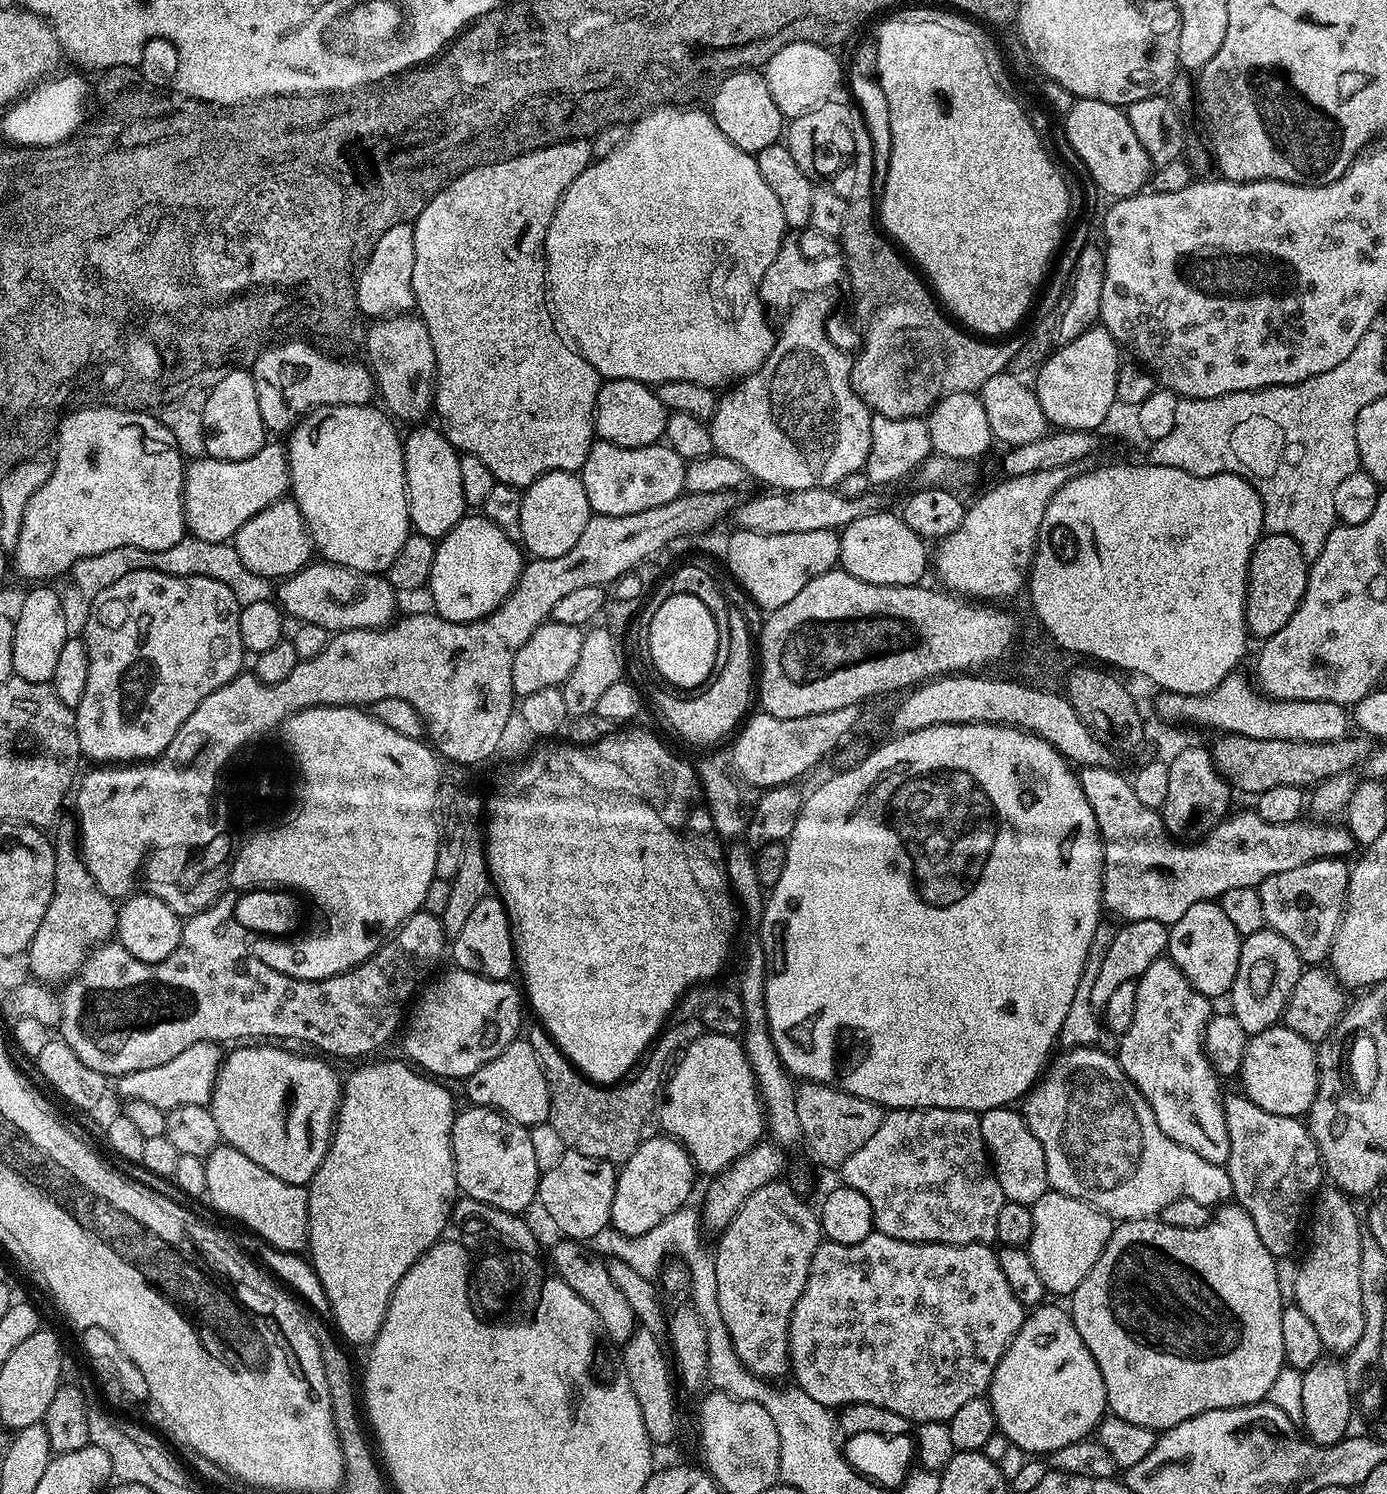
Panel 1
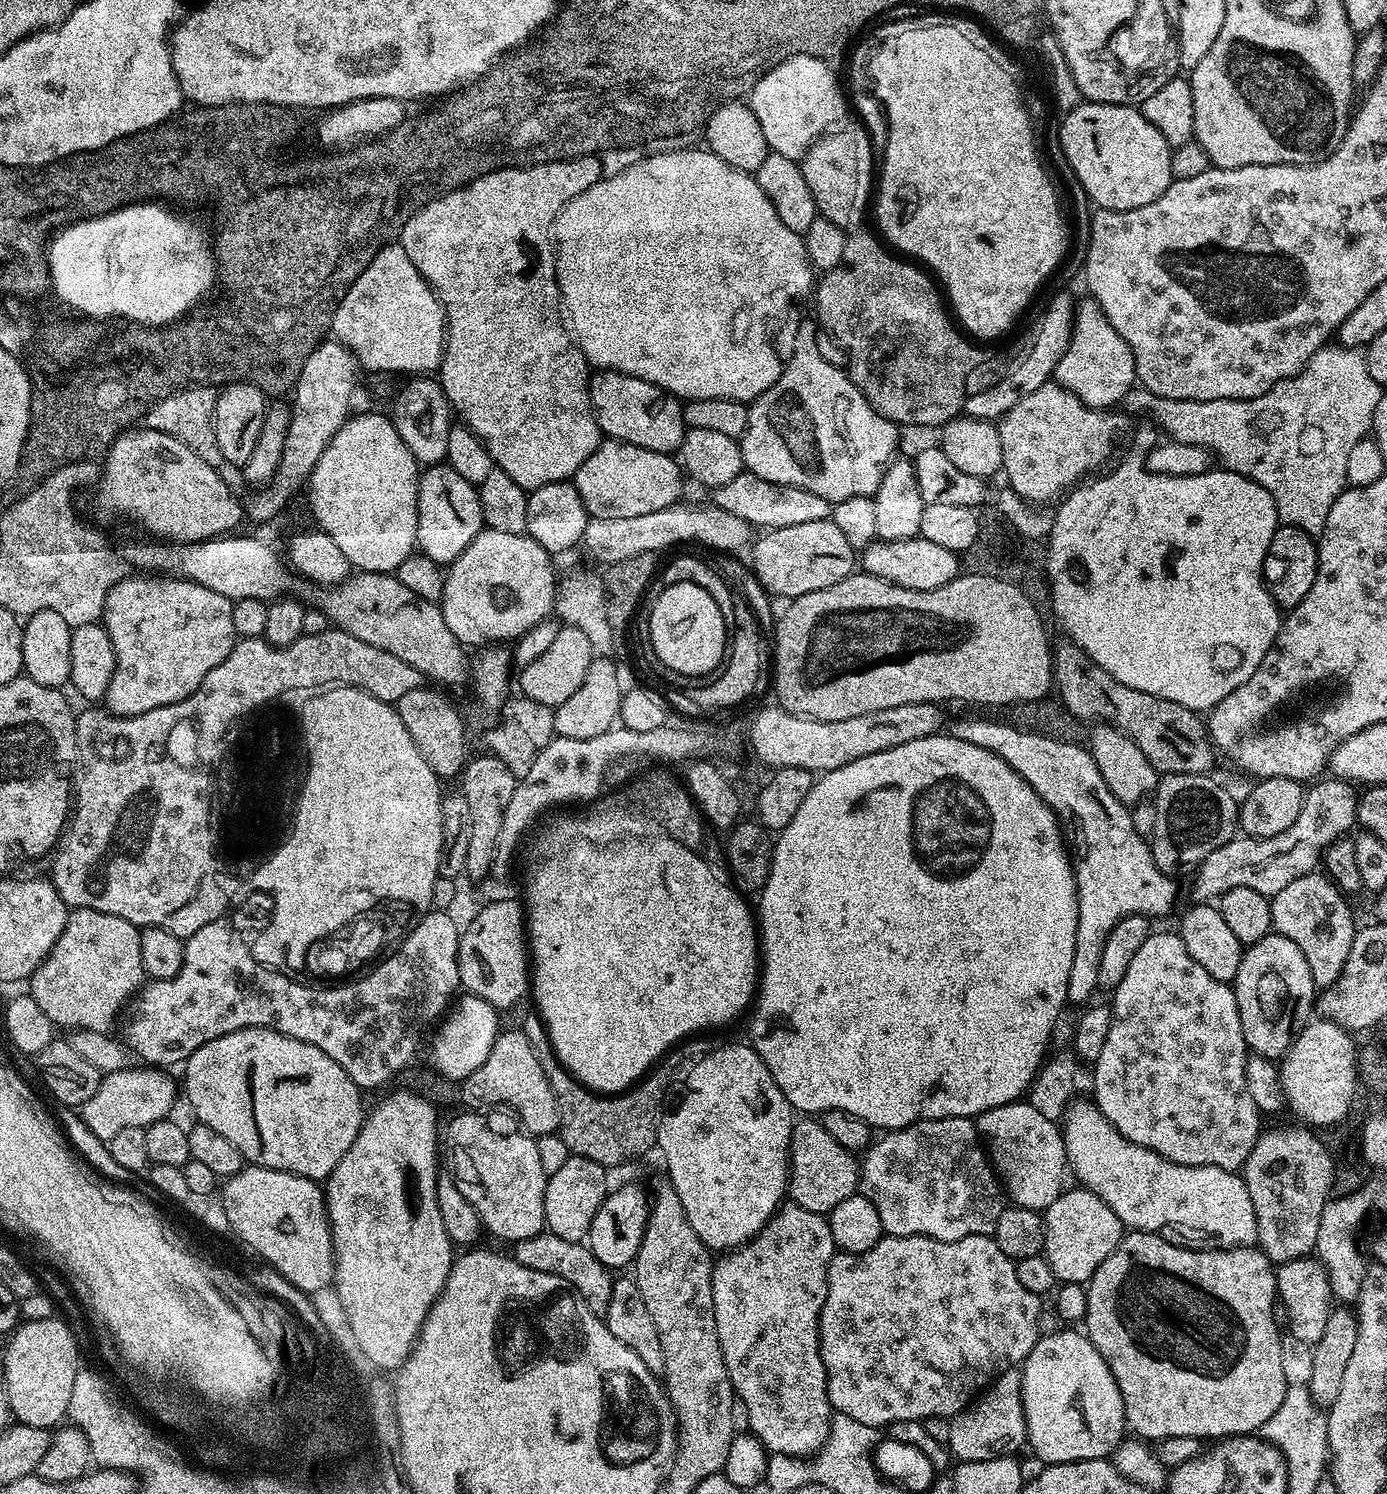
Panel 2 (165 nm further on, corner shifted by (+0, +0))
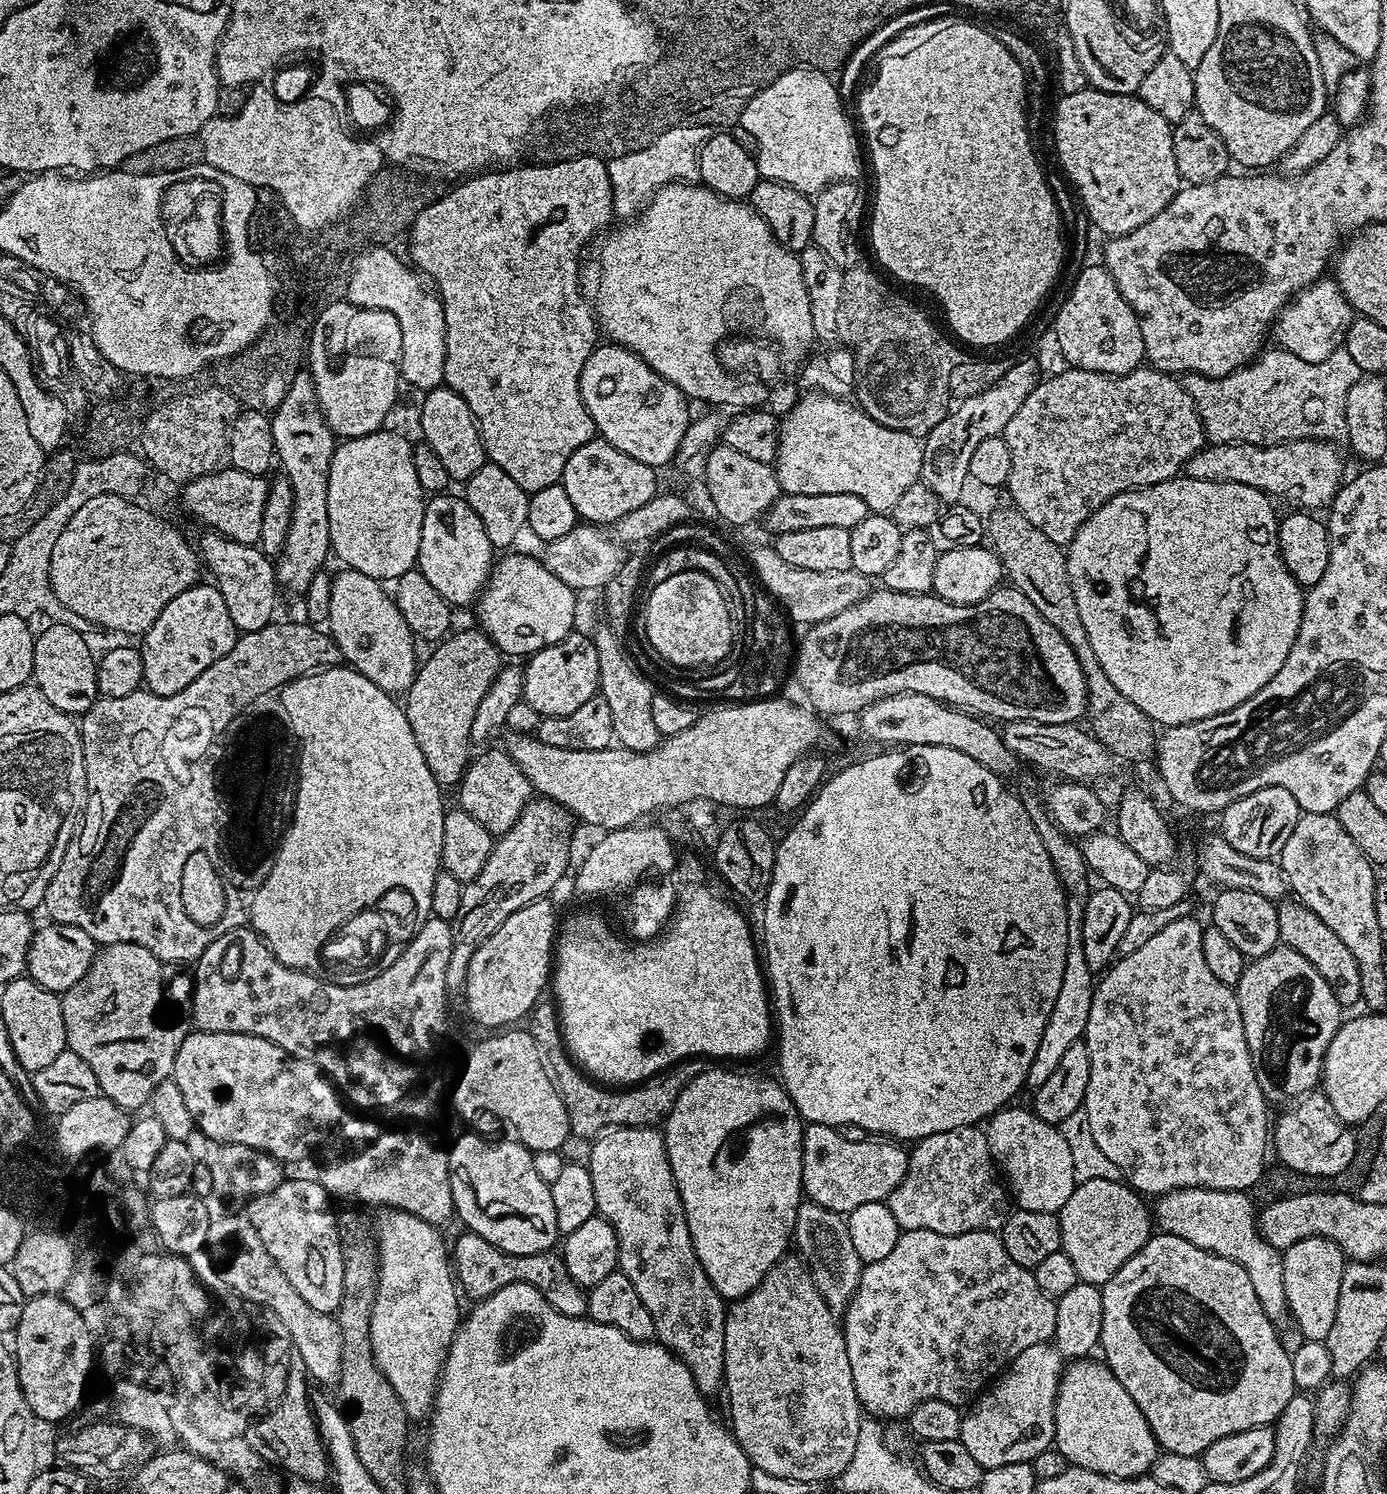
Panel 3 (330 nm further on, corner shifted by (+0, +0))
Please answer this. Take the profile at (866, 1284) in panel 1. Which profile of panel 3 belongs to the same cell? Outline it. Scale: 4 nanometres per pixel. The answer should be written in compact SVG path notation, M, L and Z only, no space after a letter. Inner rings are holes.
M934 1230L901 1231L898 1242L886 1258L878 1258L878 1262L864 1264L860 1270L860 1281L842 1313L842 1331L846 1344L846 1358L850 1362L850 1374L854 1380L854 1390L861 1409L872 1416L885 1416L888 1420L907 1418L916 1404L927 1400L950 1402L957 1406L969 1403L977 1394L984 1391L993 1379L1000 1375L1009 1363L1027 1350L1029 1346L1049 1343L1056 1335L1056 1300L1042 1294L1038 1290L1038 1282L1034 1282L1032 1269L1024 1268L1010 1254L1006 1254L1006 1246L1000 1241L995 1231L967 1232L957 1236L934 1234Z

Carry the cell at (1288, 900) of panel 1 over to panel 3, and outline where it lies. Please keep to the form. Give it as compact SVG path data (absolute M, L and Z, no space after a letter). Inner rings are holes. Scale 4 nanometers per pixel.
M1296 898L1285 899L1278 907L1278 928L1280 944L1302 954L1302 958L1306 958L1306 962L1310 962L1310 966L1314 966L1314 970L1318 970L1318 974L1330 982L1341 1006L1361 1003L1362 974L1359 973L1358 962L1346 948L1346 943L1334 934L1330 926L1322 922L1314 910Z

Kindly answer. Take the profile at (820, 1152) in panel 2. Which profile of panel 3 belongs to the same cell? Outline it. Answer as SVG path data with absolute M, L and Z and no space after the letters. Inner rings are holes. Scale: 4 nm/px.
M808 1124L802 1138L802 1182L804 1196L811 1203L826 1206L826 1210L847 1214L866 1202L884 1202L888 1195L900 1185L904 1171L908 1168L908 1152L899 1143L885 1142L880 1138L869 1138L862 1142L846 1142L842 1134L828 1124Z

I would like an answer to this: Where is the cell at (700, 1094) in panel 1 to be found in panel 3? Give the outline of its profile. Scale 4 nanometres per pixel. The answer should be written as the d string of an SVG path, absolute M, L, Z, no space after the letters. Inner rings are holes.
M724 1068L702 1070L678 1094L678 1102L670 1110L668 1119L662 1125L664 1133L664 1149L670 1162L670 1170L674 1174L674 1182L678 1186L678 1194L682 1198L682 1210L686 1218L686 1226L690 1230L690 1238L694 1246L694 1254L706 1274L706 1278L714 1286L716 1293L725 1301L735 1302L749 1296L762 1282L762 1278L779 1260L785 1259L790 1248L792 1231L796 1215L804 1196L802 1182L802 1138L805 1125L802 1123L792 1100L784 1092L784 1085L775 1079L767 1080L764 1076L747 1076L744 1072L727 1072Z

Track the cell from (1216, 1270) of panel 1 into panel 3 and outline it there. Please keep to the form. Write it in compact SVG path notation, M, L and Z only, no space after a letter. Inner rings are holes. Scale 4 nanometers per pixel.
M1161 1231L1148 1237L1146 1246L1142 1246L1142 1250L1134 1254L1134 1258L1126 1261L1116 1271L1114 1278L1110 1278L1102 1285L1100 1293L1102 1294L1102 1330L1098 1348L1099 1351L1104 1351L1103 1363L1107 1364L1114 1378L1118 1378L1122 1386L1126 1386L1126 1394L1130 1394L1130 1398L1134 1398L1134 1406L1142 1410L1157 1445L1163 1451L1200 1456L1214 1442L1218 1442L1218 1438L1226 1438L1242 1430L1275 1425L1286 1404L1298 1392L1296 1386L1298 1372L1297 1369L1292 1369L1292 1360L1288 1357L1279 1334L1276 1333L1279 1332L1277 1325L1273 1324L1272 1319L1262 1310L1262 1302L1258 1302L1258 1294L1254 1294L1254 1282L1250 1282L1250 1274L1237 1260L1215 1256L1213 1252L1207 1252L1186 1242L1186 1238L1178 1238L1174 1234Z

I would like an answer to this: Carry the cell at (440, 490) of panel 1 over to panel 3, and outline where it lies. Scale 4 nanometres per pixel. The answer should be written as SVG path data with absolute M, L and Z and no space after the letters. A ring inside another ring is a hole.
M436 494L425 503L422 518L422 542L416 559L418 571L453 606L477 603L494 567L494 549L486 538L482 518L464 501L463 495Z

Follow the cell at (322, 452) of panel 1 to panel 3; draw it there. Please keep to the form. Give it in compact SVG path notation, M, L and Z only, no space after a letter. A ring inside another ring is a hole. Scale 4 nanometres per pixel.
M388 431L371 432L337 443L336 453L330 462L330 478L326 490L330 514L330 542L334 556L341 560L341 565L381 582L395 582L399 576L417 567L426 503L426 493L418 482L418 470L412 457L413 441Z

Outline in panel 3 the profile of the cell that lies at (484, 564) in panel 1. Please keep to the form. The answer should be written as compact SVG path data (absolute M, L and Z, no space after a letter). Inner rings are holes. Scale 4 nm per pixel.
M513 551L495 561L492 575L484 586L484 591L478 597L478 609L480 608L479 627L493 640L501 653L508 658L527 658L532 653L542 650L546 646L554 646L562 642L574 630L572 624L576 620L576 596L577 593L562 578L556 578L544 565L543 559L527 556L524 552Z

